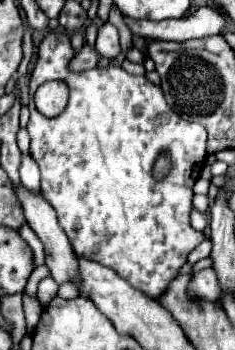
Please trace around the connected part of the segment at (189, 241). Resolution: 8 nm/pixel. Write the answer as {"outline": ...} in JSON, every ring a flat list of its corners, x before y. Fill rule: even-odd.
{"outline":[[51,31,39,45,39,59,31,73,31,119,27,131,31,137,31,157,41,169,41,193,57,211,59,225,67,233,75,255,115,269,115,273,135,285,135,289,141,289,151,299,159,299,169,281,179,273,179,267,187,263,187,255,205,239,203,233,189,225,189,211,193,185,199,179,207,159,207,131,199,123,177,117,177,113,167,105,163,91,147,77,131,75,119,65,115,65,115,69,71,73,67,63,73,55,75,51,69,37,65,33],[51,79,65,81,69,85,69,103,55,119,41,115,33,103,37,87],[161,153,171,155,171,169,163,179,155,179,153,165]]}

